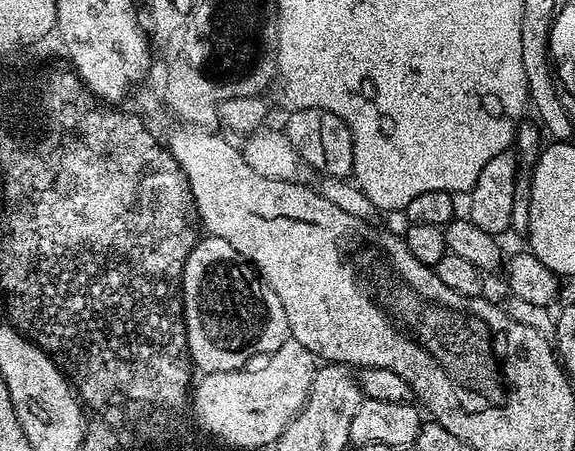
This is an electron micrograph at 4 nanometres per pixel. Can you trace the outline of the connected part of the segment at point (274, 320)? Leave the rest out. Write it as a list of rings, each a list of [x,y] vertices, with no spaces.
[[[215,235],[199,238],[186,258],[182,312],[186,315],[190,362],[202,373],[243,370],[249,359],[270,355],[290,338],[288,317],[284,317],[280,297],[243,255]]]

